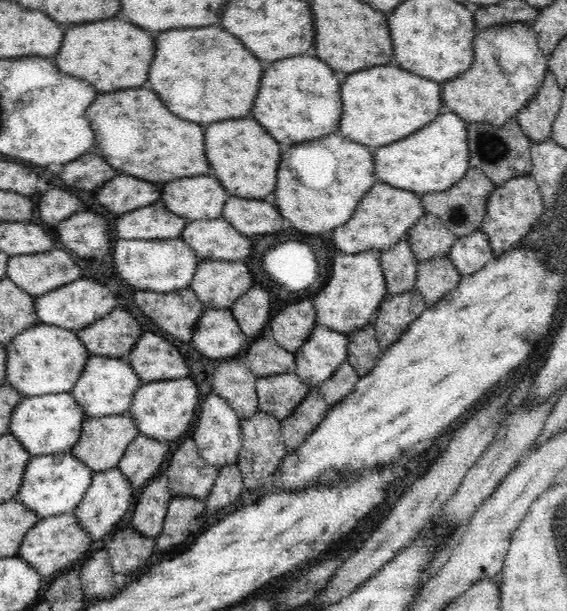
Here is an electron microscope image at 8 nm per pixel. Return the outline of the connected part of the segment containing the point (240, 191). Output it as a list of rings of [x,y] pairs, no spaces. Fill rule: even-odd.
[[[254,119],[220,121],[206,127],[206,151],[210,172],[231,196],[263,200],[276,191],[276,175],[282,159],[276,139]]]

